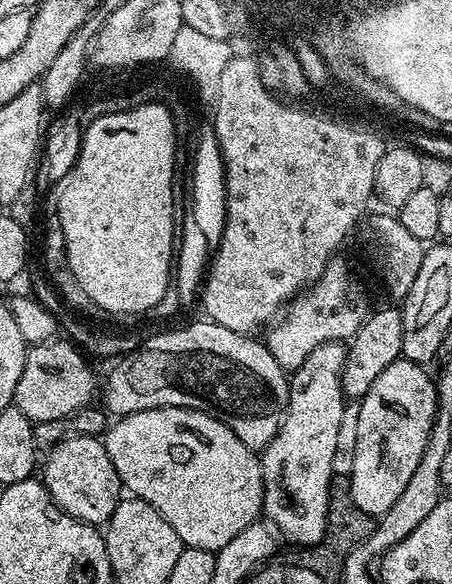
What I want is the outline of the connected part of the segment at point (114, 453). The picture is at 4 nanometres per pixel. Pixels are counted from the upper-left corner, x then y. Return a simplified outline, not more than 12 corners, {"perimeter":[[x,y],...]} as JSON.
{"perimeter":[[189,408],[103,433],[121,485],[185,546],[261,519],[260,457]]}

